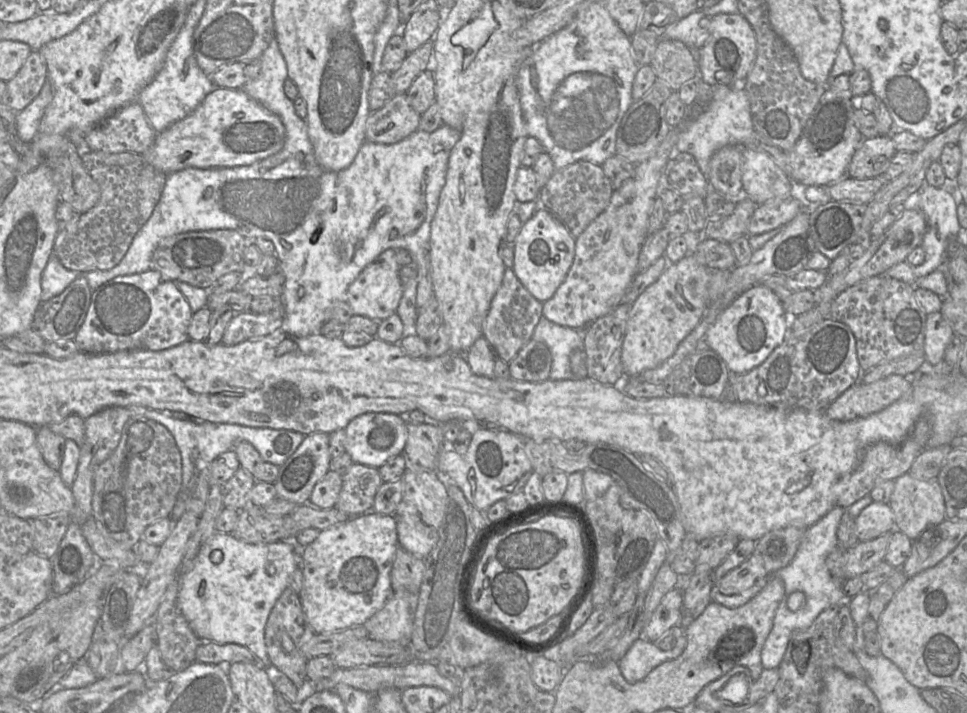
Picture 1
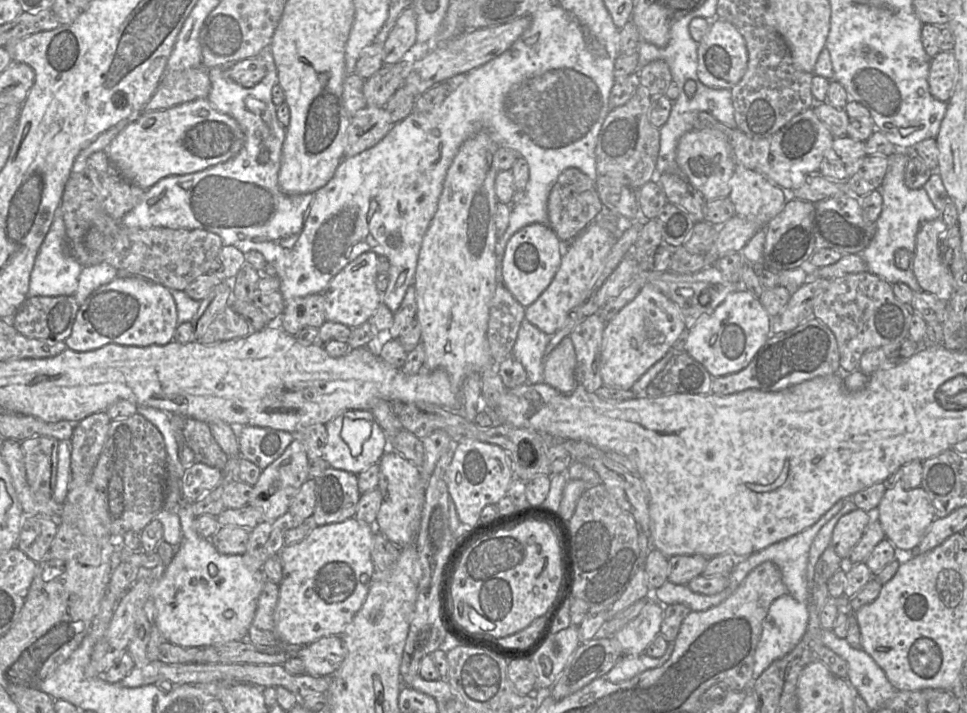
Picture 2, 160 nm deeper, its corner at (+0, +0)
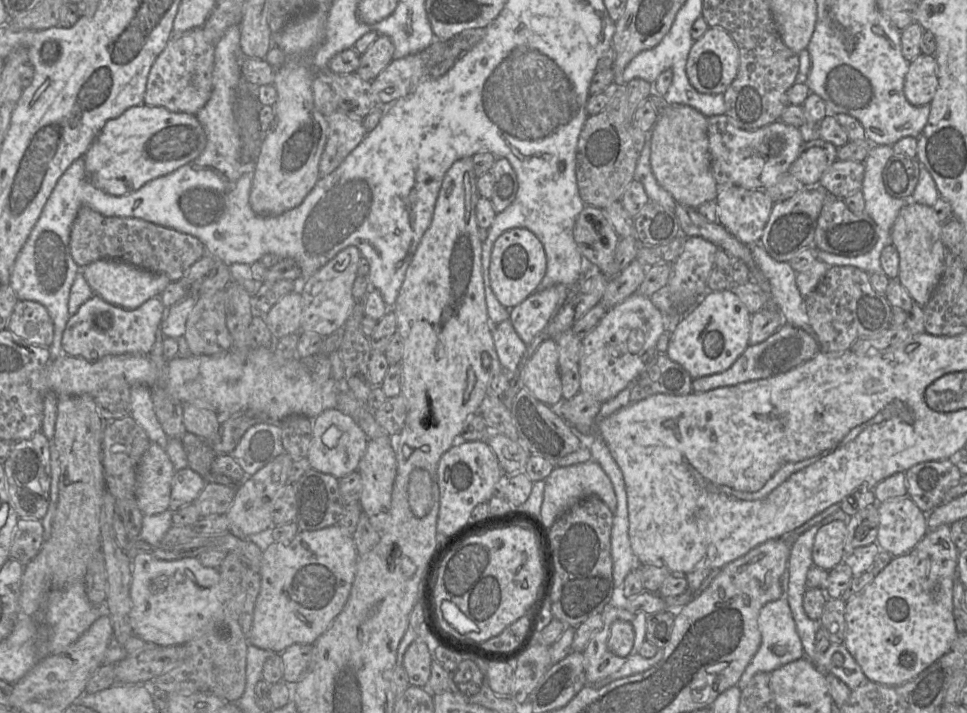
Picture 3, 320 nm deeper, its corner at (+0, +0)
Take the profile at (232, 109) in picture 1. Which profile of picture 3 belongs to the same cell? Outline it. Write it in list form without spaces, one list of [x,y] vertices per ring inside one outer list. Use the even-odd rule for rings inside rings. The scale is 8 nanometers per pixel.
[[[142,103],[105,123],[83,155],[85,173],[96,188],[113,196],[123,196],[193,161],[205,146],[206,133],[196,115]]]

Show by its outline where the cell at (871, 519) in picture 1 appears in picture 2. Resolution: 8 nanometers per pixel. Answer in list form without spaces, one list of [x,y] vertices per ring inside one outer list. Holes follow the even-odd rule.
[[[861,509],[839,519],[834,527],[830,545],[841,559],[848,560],[851,550],[861,539],[870,520],[870,515]]]

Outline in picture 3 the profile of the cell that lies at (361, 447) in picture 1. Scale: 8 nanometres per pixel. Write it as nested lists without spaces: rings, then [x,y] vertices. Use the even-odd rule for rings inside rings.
[[[336,408],[327,409],[312,419],[313,438],[310,443],[307,459],[312,469],[330,474],[337,479],[357,471],[369,438],[360,426],[348,415]]]

